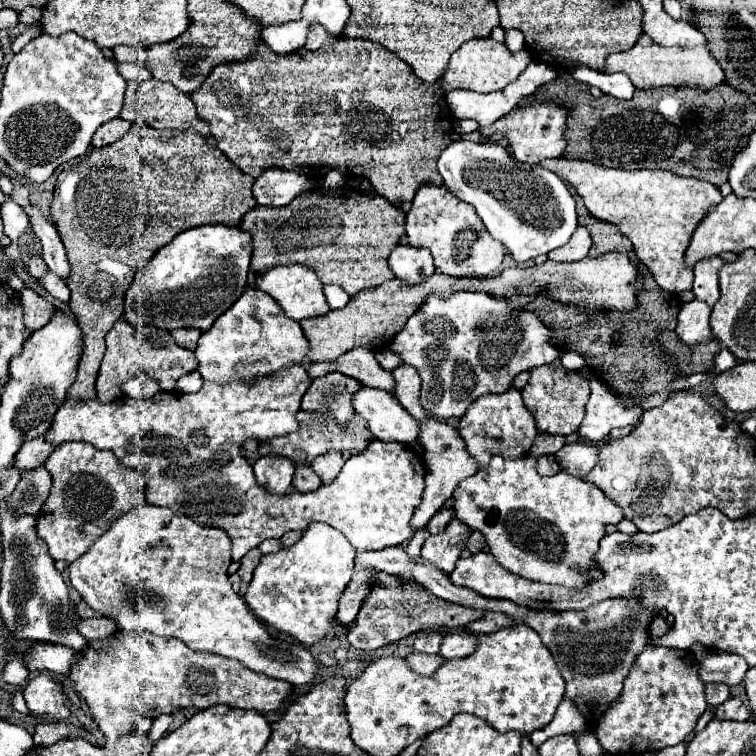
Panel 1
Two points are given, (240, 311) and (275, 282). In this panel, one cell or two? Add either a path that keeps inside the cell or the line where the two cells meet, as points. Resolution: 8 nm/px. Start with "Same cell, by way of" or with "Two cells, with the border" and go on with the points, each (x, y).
Two cells, with the border (255, 286), (268, 293), (270, 297), (273, 297), (288, 317), (300, 322)

